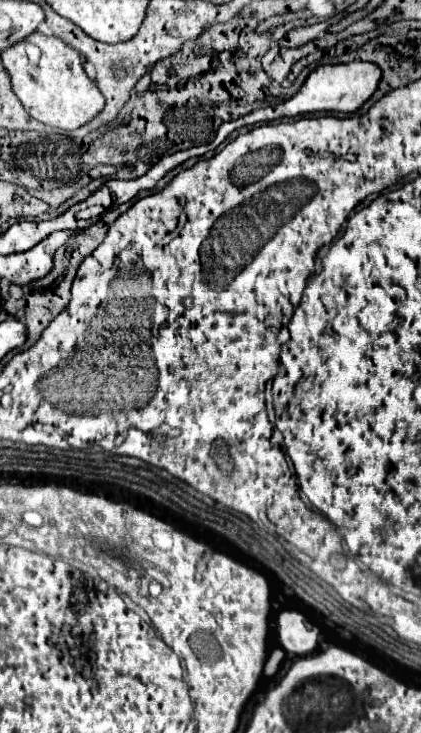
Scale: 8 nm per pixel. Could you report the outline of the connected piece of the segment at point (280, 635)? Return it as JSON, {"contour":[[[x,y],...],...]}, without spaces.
{"contour":[[[281,611],[277,615],[277,639],[285,651],[303,657],[317,649],[319,627],[309,625],[309,619],[301,611]]]}

